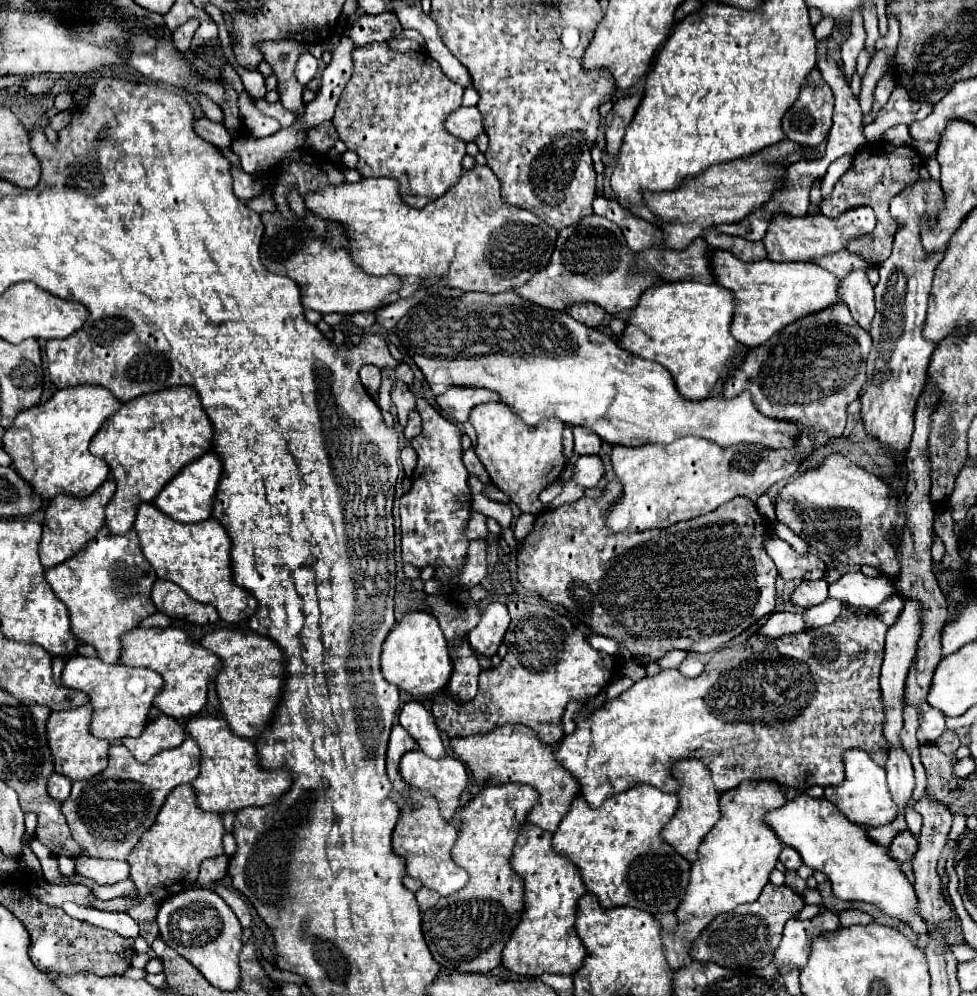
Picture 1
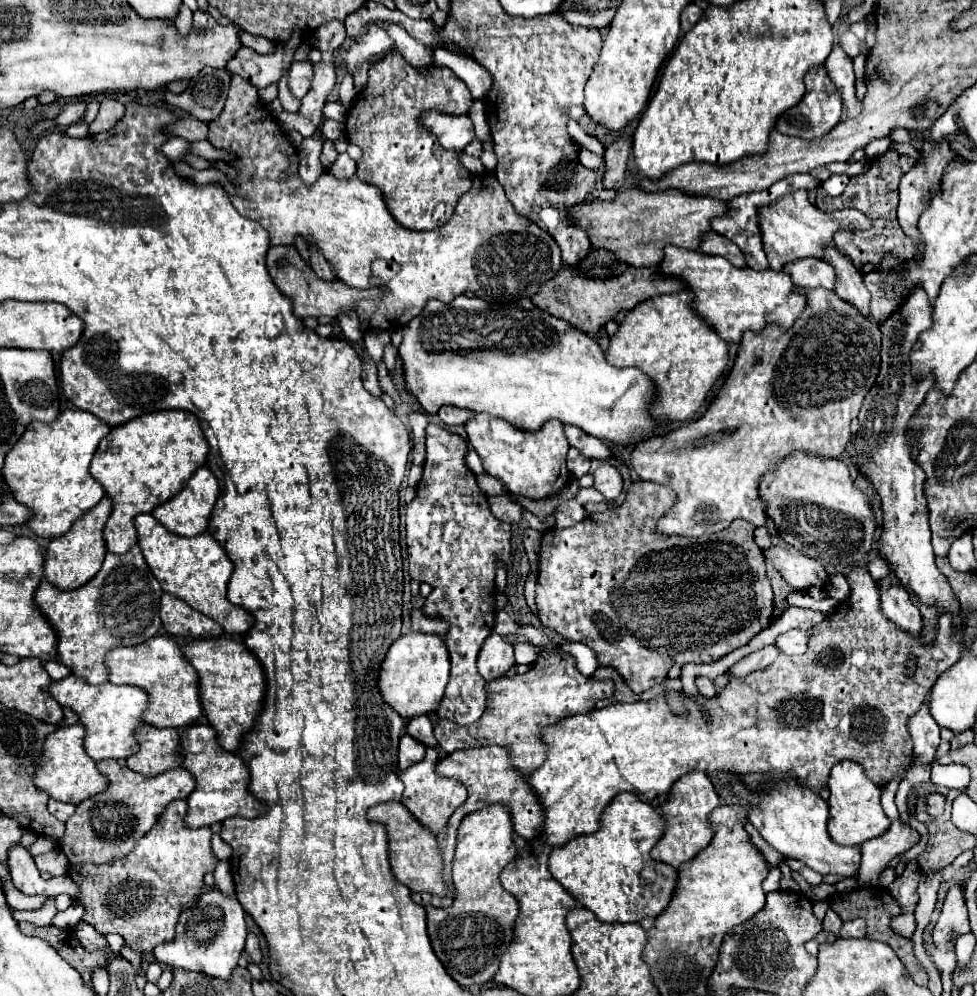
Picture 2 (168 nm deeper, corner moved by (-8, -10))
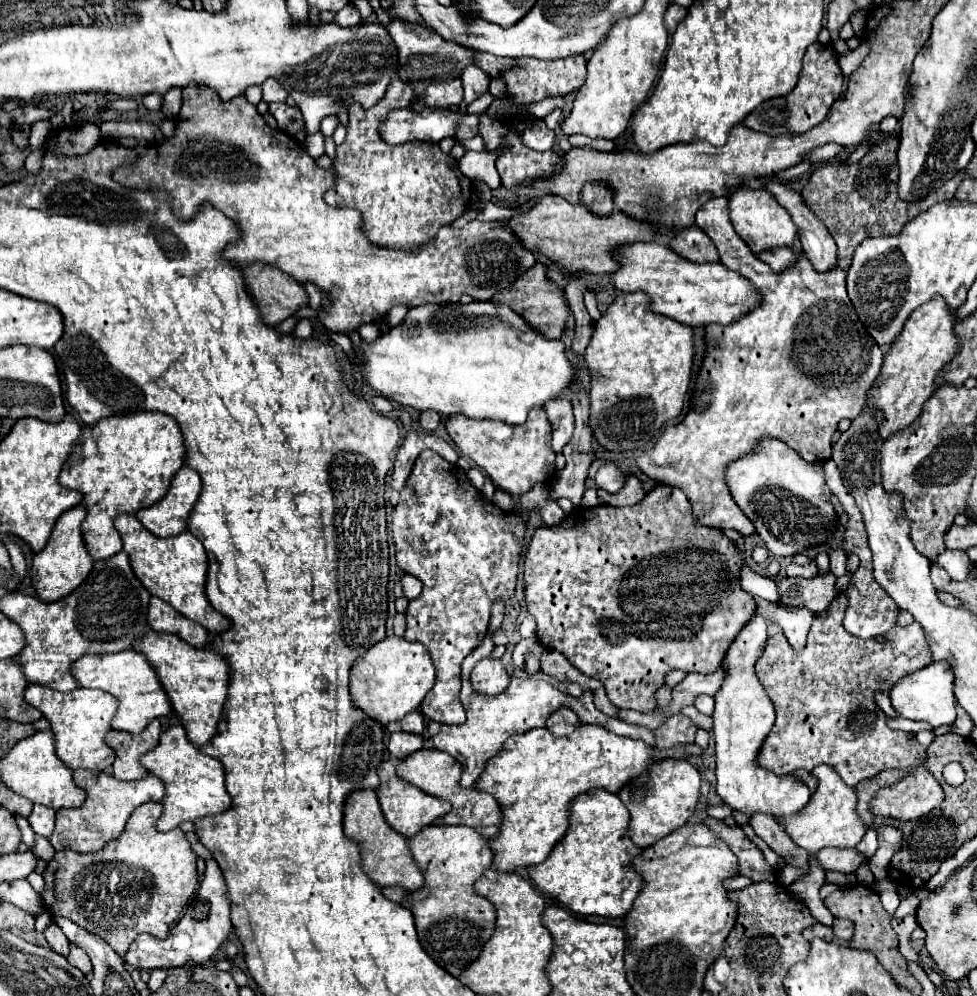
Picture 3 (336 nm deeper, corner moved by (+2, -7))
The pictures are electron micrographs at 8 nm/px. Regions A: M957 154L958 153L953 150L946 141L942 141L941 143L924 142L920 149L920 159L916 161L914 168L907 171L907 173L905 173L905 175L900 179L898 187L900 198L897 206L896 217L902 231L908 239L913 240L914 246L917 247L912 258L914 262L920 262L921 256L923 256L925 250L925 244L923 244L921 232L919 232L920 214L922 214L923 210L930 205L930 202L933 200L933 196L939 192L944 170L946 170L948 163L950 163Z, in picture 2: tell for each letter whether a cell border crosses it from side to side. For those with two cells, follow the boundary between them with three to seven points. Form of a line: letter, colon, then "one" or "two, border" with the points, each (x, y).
A: one

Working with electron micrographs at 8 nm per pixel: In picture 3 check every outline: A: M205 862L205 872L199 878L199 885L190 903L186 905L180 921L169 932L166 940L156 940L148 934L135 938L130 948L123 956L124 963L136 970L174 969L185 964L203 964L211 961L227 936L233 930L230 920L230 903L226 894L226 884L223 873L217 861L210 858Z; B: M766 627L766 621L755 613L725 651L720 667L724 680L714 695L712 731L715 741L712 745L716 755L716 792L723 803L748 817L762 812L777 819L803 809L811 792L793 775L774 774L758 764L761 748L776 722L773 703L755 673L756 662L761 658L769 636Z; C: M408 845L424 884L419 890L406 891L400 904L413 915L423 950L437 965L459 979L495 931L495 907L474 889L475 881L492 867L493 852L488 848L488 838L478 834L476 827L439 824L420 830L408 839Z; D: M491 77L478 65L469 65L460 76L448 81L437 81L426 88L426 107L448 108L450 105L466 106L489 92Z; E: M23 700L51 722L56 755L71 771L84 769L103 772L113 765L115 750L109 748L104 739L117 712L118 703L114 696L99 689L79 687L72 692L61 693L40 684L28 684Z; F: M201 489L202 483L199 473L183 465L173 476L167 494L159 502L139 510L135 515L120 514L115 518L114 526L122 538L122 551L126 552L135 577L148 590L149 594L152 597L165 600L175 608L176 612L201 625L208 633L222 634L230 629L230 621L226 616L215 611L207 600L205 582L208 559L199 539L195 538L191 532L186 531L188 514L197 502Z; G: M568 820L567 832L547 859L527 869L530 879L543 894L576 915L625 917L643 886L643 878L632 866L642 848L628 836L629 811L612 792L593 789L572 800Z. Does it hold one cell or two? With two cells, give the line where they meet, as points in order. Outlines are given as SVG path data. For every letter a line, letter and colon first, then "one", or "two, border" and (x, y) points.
A: one
B: one
C: one
D: two, border (460, 76), (463, 88), (463, 105)
E: one
F: two, border (134, 515), (147, 530), (159, 537), (168, 537), (186, 531)
G: one

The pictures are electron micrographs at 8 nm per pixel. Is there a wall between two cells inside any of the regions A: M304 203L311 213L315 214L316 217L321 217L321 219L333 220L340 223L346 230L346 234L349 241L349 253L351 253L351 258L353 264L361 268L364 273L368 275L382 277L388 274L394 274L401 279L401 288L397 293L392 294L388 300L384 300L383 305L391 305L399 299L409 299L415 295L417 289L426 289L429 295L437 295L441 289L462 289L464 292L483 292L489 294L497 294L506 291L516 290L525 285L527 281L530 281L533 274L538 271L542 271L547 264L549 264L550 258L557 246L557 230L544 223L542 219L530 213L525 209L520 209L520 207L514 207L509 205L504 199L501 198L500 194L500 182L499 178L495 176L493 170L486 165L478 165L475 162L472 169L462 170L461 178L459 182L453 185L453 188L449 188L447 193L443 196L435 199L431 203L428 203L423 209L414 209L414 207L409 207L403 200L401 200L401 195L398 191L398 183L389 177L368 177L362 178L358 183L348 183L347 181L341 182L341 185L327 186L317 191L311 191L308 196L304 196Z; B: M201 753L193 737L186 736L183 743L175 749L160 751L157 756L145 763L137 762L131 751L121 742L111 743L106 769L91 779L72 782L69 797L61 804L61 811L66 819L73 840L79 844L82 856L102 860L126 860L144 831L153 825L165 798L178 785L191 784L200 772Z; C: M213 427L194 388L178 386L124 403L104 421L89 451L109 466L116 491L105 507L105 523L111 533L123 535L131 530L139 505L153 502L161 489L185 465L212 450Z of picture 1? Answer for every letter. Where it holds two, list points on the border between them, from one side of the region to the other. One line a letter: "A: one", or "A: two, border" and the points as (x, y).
A: one
B: one
C: one

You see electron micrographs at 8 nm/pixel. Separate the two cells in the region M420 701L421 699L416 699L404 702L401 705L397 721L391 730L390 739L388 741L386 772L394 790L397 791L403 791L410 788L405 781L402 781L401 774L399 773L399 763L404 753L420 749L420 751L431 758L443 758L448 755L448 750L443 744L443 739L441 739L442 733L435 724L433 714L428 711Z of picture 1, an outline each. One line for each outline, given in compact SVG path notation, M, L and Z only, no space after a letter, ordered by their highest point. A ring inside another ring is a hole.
M416 699L404 702L396 722L411 734L425 755L431 758L446 757L448 750L441 739L442 733L435 724L433 714L420 701Z
M396 722L391 730L386 752L386 772L394 790L403 791L410 788L405 781L402 781L399 773L399 763L404 753L417 749L419 749L417 741L411 737L411 734L402 725Z

